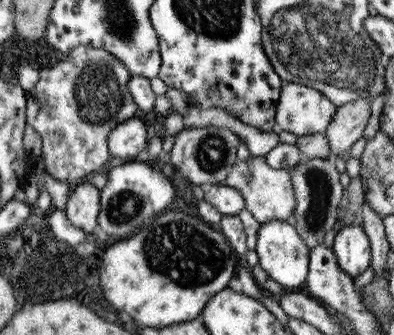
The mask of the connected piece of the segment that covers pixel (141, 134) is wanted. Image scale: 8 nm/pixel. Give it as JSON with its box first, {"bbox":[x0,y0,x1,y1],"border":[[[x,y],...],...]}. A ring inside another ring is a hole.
{"bbox":[106,117,148,157],"border":[[[131,117],[112,128],[106,141],[111,157],[143,156],[148,141],[147,130],[141,120]]]}

